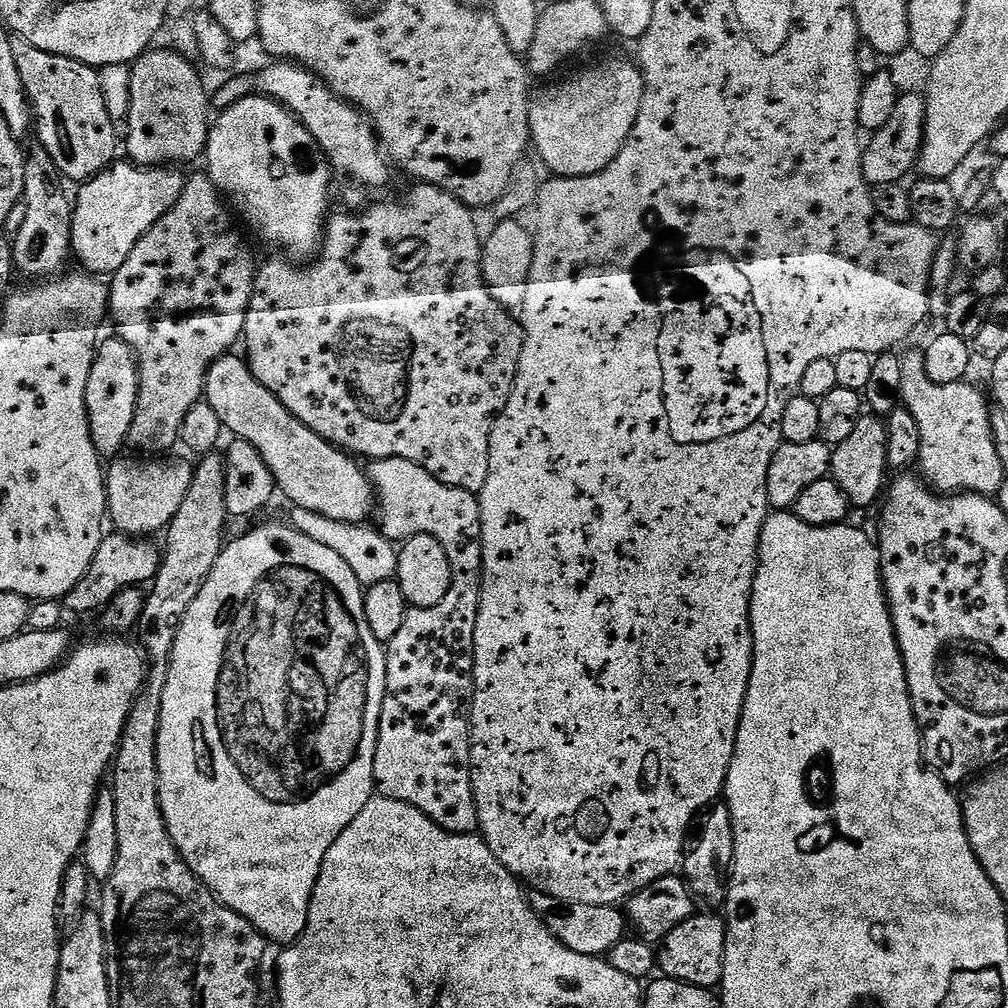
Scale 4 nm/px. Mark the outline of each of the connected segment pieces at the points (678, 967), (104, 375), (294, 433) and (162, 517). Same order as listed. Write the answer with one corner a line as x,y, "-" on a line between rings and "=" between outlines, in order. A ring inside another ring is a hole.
723,915
692,916
670,934
658,948
658,968
669,980
693,984
699,988
715,989
724,973
728,926
=
122,338
99,341
96,357
90,366
90,378
86,378
86,414
90,426
90,438
102,458
116,458
128,444
130,426
134,426
134,414
138,406
140,363
136,351
=
225,354
220,356
210,366
210,370
204,379
203,399
218,414
221,425
228,428
231,434
237,440
250,442
258,454
262,454
262,462
270,466
270,474
274,474
276,487
279,495
285,496
289,500
289,505
314,510
314,514
322,514
326,518
332,518
334,522
344,522
346,524
363,525
368,515
373,515
377,507
376,493
372,491
372,484
368,481
367,471
363,467
359,468
357,461
349,453
339,449
331,444
329,440
323,440
310,426
298,422
286,406
250,370
247,359
243,355
232,356
236,354
=
160,458
124,459
117,459
113,463
117,464
106,472
108,516
111,523
116,523
117,533
133,538
155,537
155,532
163,533
174,514
178,514
178,506
182,506
182,498
190,490
193,465
184,460
163,464

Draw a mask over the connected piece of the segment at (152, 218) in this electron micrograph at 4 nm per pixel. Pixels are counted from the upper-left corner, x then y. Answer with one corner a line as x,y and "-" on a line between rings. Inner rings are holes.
113,162
104,171
99,172
90,180
83,181
80,188
74,192
74,203
72,206
72,250
71,255
77,260
83,271
97,277
104,278
109,274
116,273
130,258
130,250
138,246
138,242
149,230
160,221
167,212
175,206
184,189
186,179
183,171
172,166
157,166
145,168
131,162

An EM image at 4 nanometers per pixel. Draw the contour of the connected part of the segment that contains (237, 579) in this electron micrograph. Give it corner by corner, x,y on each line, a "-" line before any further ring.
270,524
262,528
256,528
253,532
248,532
238,540
229,539
224,548
220,551
220,556
214,562
214,570
210,570
210,578
198,590
198,598
186,610
186,618
182,618
182,626
176,635
174,650
172,651
172,661
168,667
168,677
166,678
166,690
162,694
162,718
158,726
158,794
160,795
160,809
164,815
164,822
168,827
170,838
176,847
176,853
190,866
190,870
198,877
204,887
212,891
220,903
225,904
234,914
246,918
256,929
263,934
265,941
272,940
279,946
295,944
296,939
306,930
306,918
310,910
310,898
314,894
314,886
318,882
318,874
322,870
322,862
326,858
326,850
334,846
338,834
358,818
362,806
371,800
374,795
374,754
376,753
376,743
378,742
378,730
380,729
380,715
382,714
382,702
386,694
386,655
385,645
370,634
370,625
366,623
366,610
364,609
365,589
354,578
354,570
346,566
346,562
334,550
327,546
322,546
322,542
314,542
314,538
306,538
306,534
297,532
295,528
284,524

